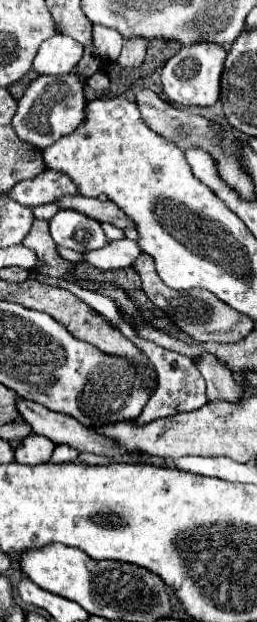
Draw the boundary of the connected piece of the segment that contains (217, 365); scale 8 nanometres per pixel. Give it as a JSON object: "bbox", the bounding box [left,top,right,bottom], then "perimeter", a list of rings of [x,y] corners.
{"bbox":[195,353,241,401],"perimeter":[[[205,353],[201,357],[197,357],[195,367],[199,369],[199,373],[203,375],[205,383],[207,383],[207,399],[225,399],[225,401],[237,401],[241,397],[241,387],[235,383],[233,373],[229,371],[229,367],[219,361],[215,355]]]}

